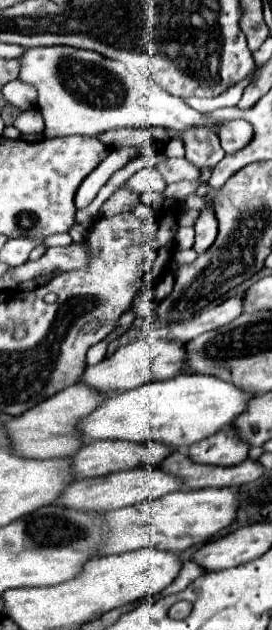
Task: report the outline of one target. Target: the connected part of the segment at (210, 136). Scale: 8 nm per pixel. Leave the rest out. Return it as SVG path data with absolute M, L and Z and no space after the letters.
M191 127L183 133L175 133L171 129L167 129L167 133L171 137L181 137L183 143L187 143L187 161L191 161L197 169L207 169L207 167L215 167L223 157L223 149L219 145L219 139L215 135L215 129L205 129L205 127Z

